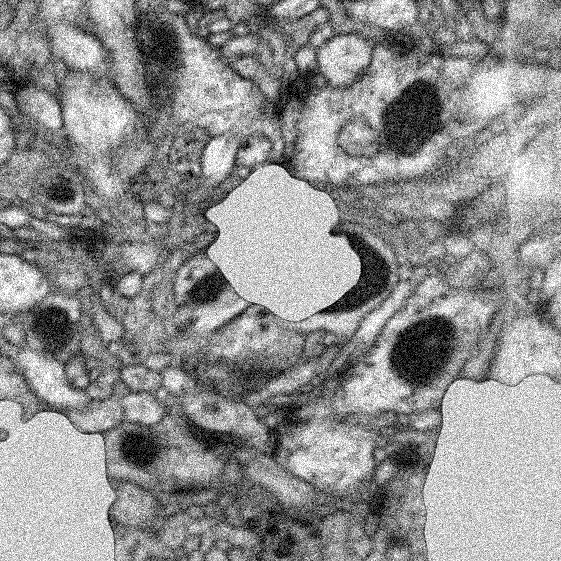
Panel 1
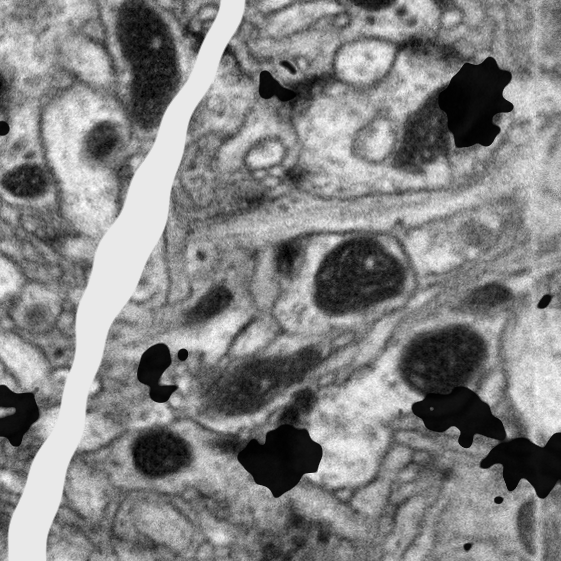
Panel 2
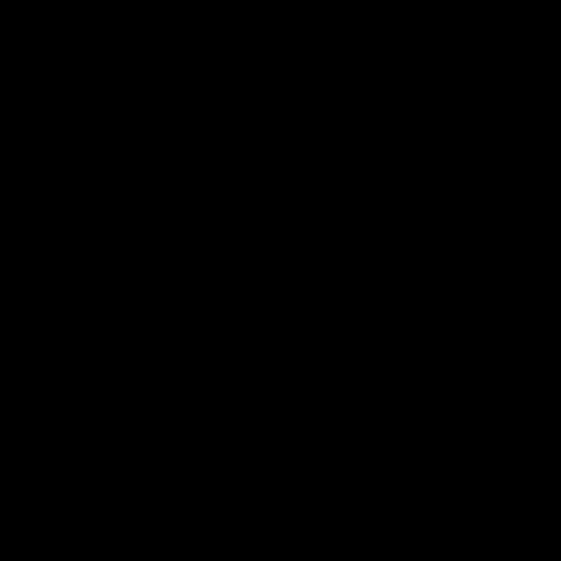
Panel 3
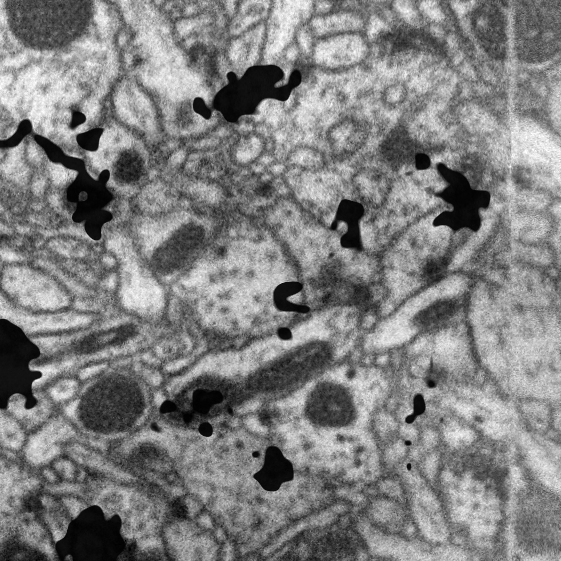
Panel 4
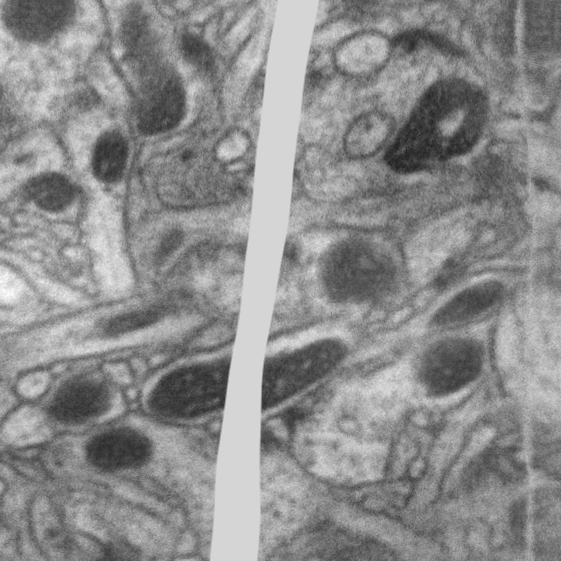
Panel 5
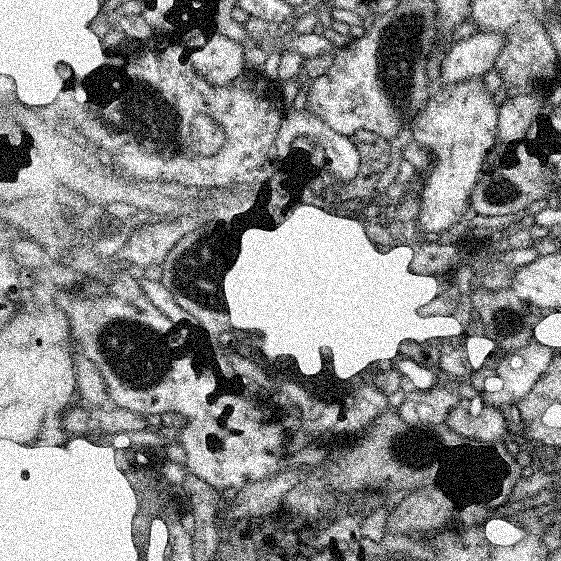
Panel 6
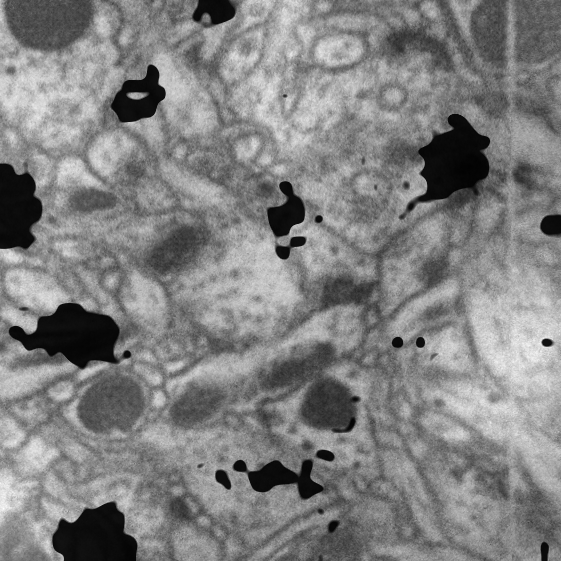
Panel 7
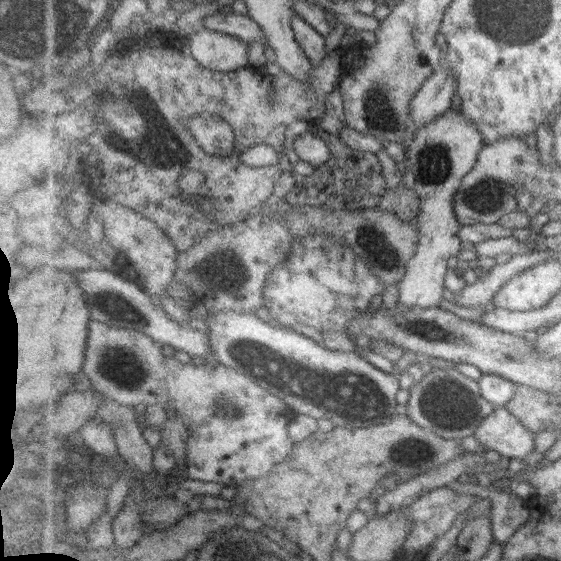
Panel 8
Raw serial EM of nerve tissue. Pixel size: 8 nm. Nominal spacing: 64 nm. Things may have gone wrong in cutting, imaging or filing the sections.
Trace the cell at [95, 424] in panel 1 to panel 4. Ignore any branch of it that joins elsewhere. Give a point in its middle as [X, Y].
[48, 443]

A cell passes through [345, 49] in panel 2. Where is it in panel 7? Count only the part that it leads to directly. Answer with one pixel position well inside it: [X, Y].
[338, 49]

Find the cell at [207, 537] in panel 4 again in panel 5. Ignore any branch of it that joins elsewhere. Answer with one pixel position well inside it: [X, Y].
[146, 534]

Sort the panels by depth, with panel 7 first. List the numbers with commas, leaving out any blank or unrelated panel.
7, 4, 8, 5, 2, 6, 1

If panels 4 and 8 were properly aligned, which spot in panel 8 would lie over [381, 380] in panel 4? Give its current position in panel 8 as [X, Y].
[179, 380]

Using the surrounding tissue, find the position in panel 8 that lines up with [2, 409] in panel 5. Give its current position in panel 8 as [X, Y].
[523, 413]

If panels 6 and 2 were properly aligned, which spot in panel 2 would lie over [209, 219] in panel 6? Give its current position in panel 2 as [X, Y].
[373, 226]

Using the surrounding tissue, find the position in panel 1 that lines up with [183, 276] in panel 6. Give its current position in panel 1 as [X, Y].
[377, 276]

